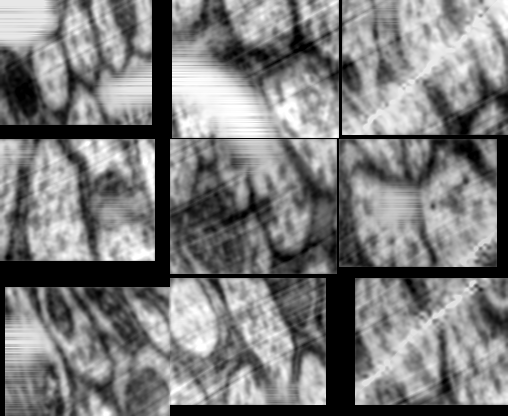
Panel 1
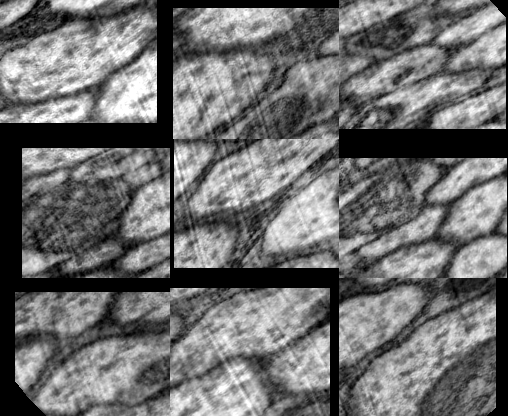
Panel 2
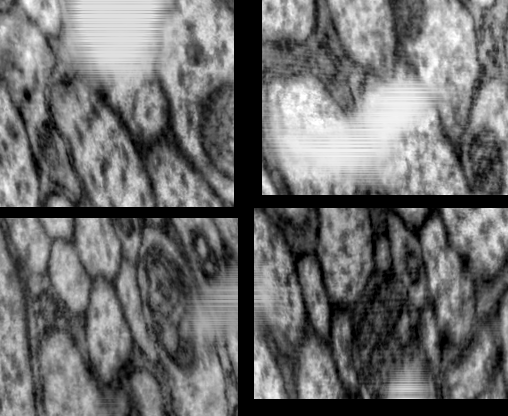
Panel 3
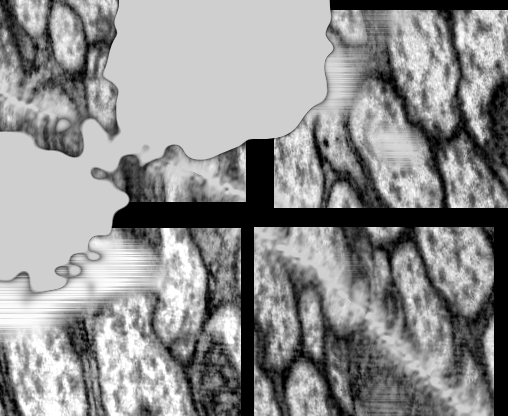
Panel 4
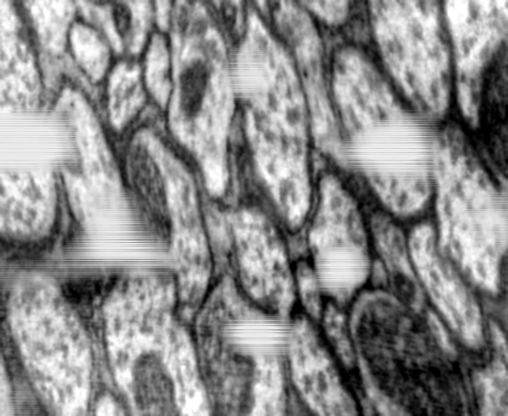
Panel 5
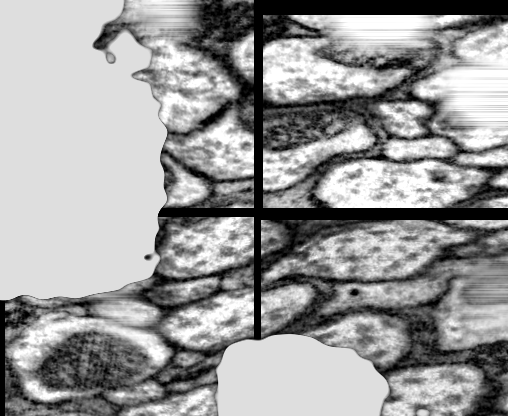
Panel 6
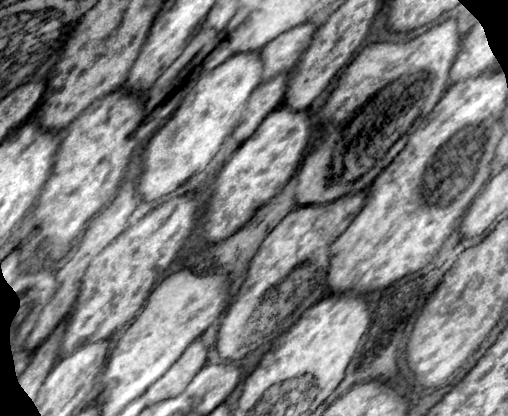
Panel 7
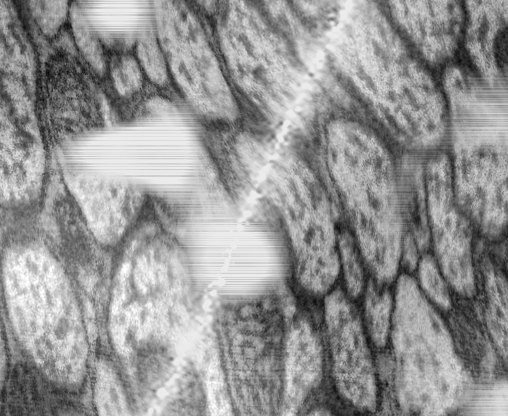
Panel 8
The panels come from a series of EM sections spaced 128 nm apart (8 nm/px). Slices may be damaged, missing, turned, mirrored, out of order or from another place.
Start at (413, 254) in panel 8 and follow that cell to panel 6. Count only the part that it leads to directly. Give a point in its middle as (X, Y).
(182, 359)

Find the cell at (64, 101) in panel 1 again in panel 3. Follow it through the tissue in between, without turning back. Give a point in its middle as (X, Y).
(71, 283)

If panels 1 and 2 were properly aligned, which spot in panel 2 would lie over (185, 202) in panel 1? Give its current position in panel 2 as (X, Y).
(106, 228)

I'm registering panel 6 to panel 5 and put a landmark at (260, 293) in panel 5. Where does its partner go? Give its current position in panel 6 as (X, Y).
(176, 232)

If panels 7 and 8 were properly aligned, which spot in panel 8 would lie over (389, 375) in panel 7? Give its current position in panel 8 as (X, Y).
(35, 228)

